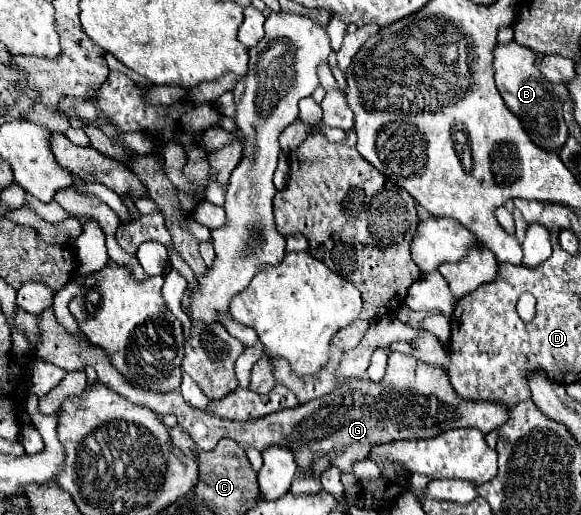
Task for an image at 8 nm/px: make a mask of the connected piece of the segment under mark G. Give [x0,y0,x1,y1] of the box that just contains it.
[34,308,508,474]

